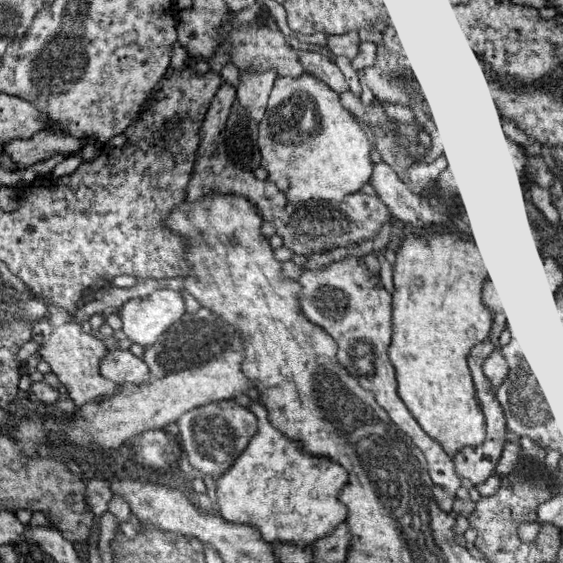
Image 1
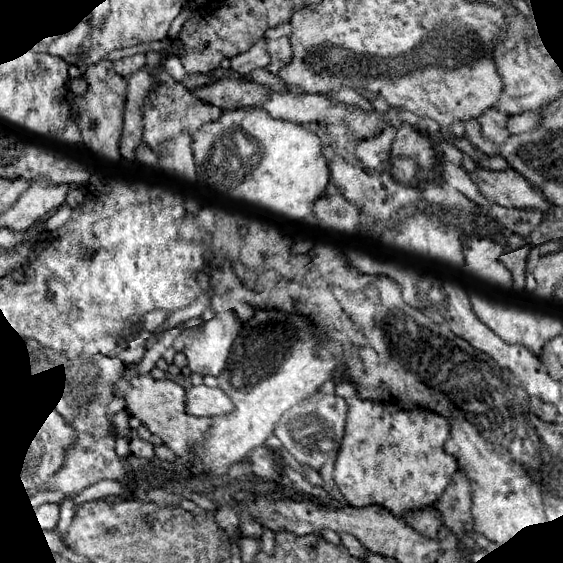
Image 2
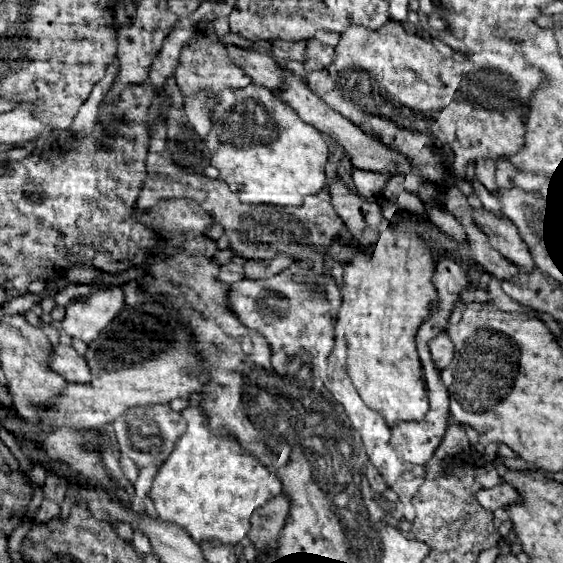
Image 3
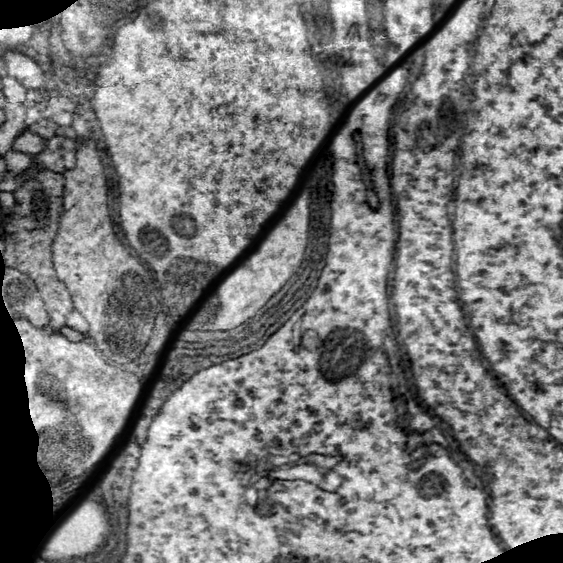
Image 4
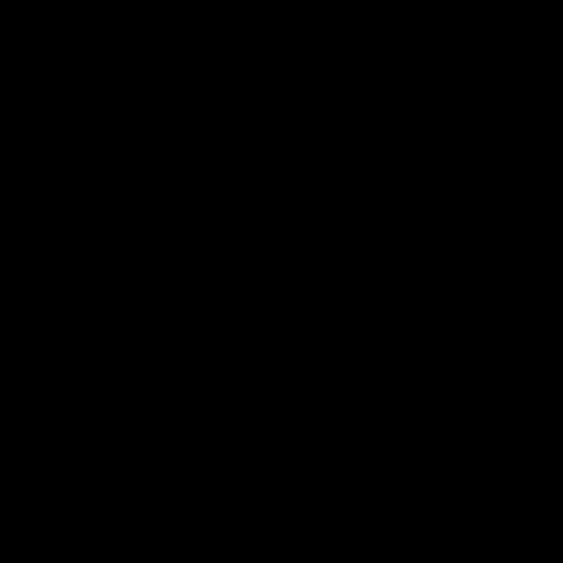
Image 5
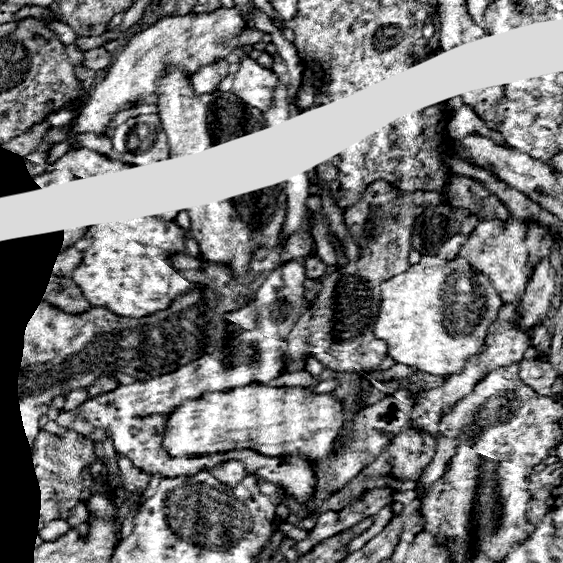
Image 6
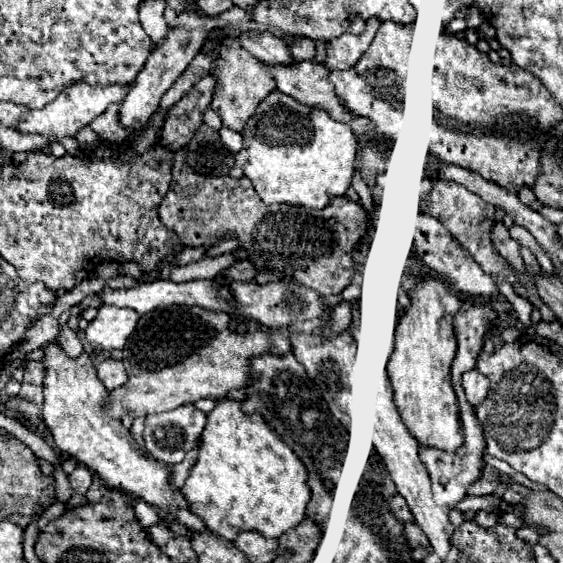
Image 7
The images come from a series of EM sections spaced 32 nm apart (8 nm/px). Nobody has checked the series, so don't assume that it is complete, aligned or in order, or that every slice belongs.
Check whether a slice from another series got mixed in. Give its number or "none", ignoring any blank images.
4

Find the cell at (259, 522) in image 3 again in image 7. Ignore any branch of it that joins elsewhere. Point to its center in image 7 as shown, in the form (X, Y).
(298, 546)

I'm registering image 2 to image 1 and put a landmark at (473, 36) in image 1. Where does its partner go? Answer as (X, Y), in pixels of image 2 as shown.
(337, 33)

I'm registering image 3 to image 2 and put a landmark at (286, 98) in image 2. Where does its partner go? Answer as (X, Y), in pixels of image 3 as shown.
(310, 101)

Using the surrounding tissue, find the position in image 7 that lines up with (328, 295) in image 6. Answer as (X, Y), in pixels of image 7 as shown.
(279, 255)

